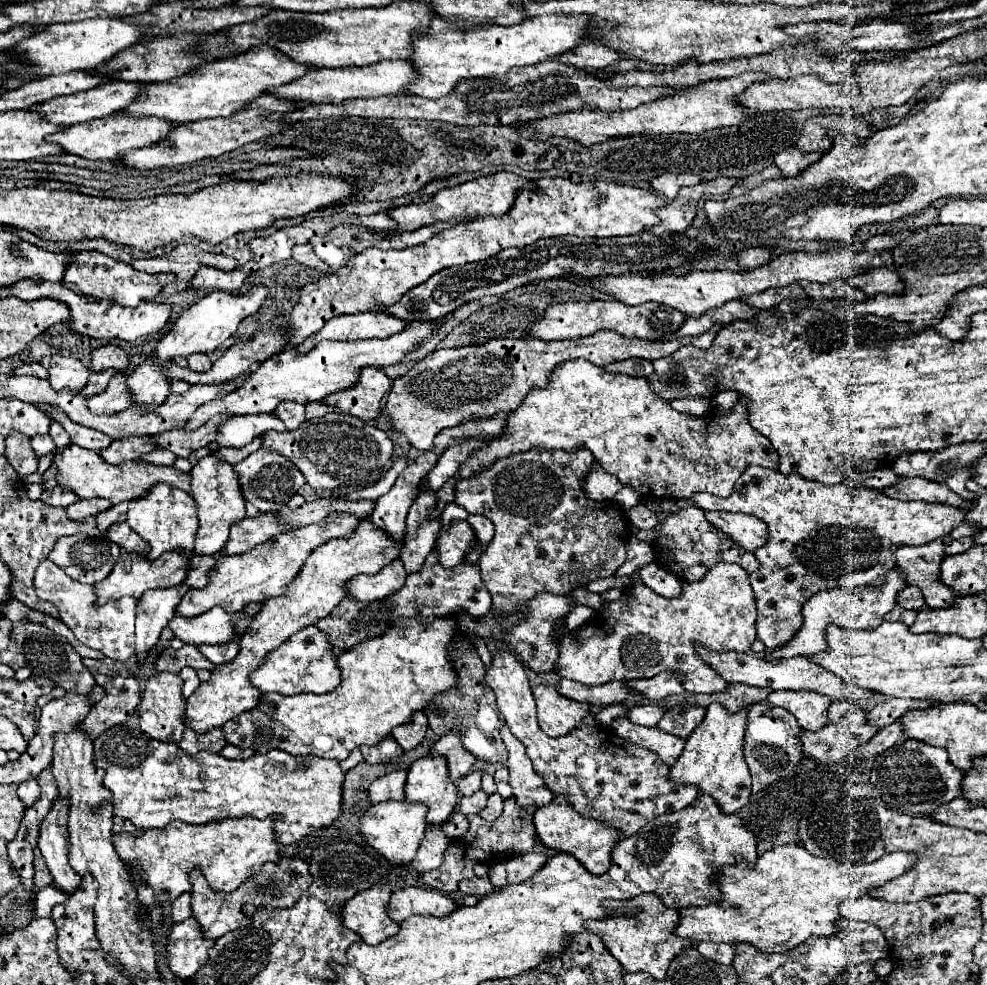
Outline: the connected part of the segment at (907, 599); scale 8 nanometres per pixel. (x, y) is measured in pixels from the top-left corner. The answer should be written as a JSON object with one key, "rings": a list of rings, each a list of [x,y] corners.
{"rings":[[[913,585],[905,587],[905,589],[899,593],[897,603],[899,603],[903,609],[915,609],[915,611],[919,611],[919,609],[925,605],[925,603],[923,603],[923,597],[921,597],[921,589],[917,589],[917,587],[913,587]]]}

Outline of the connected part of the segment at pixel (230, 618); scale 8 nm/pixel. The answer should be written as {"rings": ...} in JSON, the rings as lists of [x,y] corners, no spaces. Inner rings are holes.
{"rings":[[[215,607],[195,617],[183,617],[177,613],[173,621],[169,621],[169,627],[175,637],[189,645],[227,643],[241,637],[235,627],[235,621],[239,619],[243,619],[241,613],[227,613],[223,607]]]}

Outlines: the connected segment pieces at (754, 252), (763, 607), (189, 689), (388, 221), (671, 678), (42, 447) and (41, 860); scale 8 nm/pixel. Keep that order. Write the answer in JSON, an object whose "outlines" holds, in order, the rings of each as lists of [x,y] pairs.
{"outlines":[[[[749,247],[749,249],[739,253],[739,269],[741,271],[753,271],[759,265],[765,265],[769,259],[771,259],[771,251],[769,249]]],[[[751,465],[751,469],[743,473],[743,477],[737,481],[735,491],[729,497],[695,493],[689,499],[681,501],[689,505],[699,505],[705,511],[755,515],[769,525],[769,543],[765,545],[765,549],[755,551],[759,569],[749,575],[757,603],[757,639],[769,649],[785,645],[793,637],[793,633],[799,631],[799,627],[803,625],[801,607],[811,595],[835,587],[877,585],[877,579],[895,567],[895,551],[899,549],[899,545],[925,545],[933,539],[945,537],[953,531],[953,527],[963,521],[965,515],[961,513],[961,509],[953,509],[951,505],[945,507],[921,501],[899,501],[865,485],[823,485],[817,481],[805,481],[795,473],[783,475],[779,471],[755,465]]],[[[185,667],[185,669],[181,669],[181,673],[179,673],[179,677],[183,679],[183,697],[187,699],[197,687],[199,687],[199,677],[197,677],[197,673],[193,671],[193,669],[189,669],[189,667]]],[[[375,213],[375,215],[369,215],[369,217],[357,217],[357,215],[351,215],[347,219],[349,223],[355,223],[355,225],[361,225],[361,227],[371,227],[371,229],[395,229],[395,221],[385,213]]],[[[663,671],[651,679],[637,679],[629,681],[631,689],[637,689],[639,693],[645,693],[649,701],[663,701],[667,697],[683,697],[683,673],[679,671]]],[[[47,433],[37,435],[37,437],[33,437],[33,449],[35,449],[37,457],[43,457],[43,455],[47,455],[47,453],[51,453],[55,449],[55,443]]],[[[35,849],[35,877],[33,879],[35,879],[37,889],[43,889],[43,887],[47,887],[47,885],[53,883],[53,877],[49,873],[49,867],[45,863],[45,857],[41,855],[39,849]]]]}

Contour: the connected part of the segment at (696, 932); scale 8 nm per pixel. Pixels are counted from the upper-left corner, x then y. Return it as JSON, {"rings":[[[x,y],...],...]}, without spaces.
{"rings":[[[781,845],[773,847],[767,853],[763,853],[753,869],[739,869],[737,865],[725,865],[721,869],[719,889],[723,893],[723,899],[707,905],[707,907],[687,907],[679,909],[681,923],[675,933],[679,937],[689,937],[693,941],[713,941],[713,943],[753,943],[761,951],[789,951],[807,941],[809,937],[831,937],[837,933],[837,919],[839,919],[839,905],[841,901],[849,897],[861,897],[871,893],[873,889],[883,887],[885,883],[901,877],[907,873],[917,861],[917,853],[905,853],[895,851],[887,853],[881,859],[869,863],[869,865],[851,865],[845,867],[845,863],[837,863],[833,859],[815,857],[801,845]]]}

